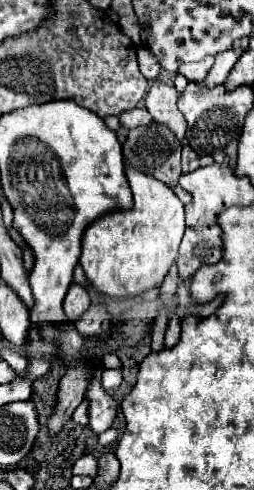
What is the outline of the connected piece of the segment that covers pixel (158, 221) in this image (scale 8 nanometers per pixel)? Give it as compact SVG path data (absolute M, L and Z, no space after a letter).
M127 168L127 180L133 192L133 208L129 212L113 212L93 222L85 230L79 264L89 284L111 298L135 298L151 288L161 286L173 266L185 232L183 204L179 198L155 178Z

